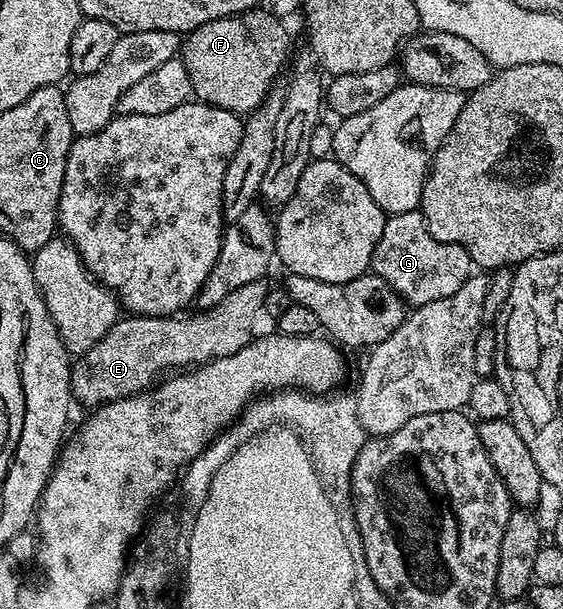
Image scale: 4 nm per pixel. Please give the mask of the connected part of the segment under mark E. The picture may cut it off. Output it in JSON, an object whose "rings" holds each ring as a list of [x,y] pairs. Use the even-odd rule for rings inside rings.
{"rings":[[[266,279],[248,282],[247,285],[233,290],[233,294],[225,294],[217,306],[196,311],[197,314],[176,314],[173,316],[136,316],[124,315],[112,326],[109,334],[101,338],[85,355],[78,357],[71,365],[71,395],[76,405],[84,404],[87,410],[94,410],[100,404],[108,404],[110,400],[120,400],[126,396],[136,396],[152,387],[164,374],[176,370],[190,370],[200,364],[208,364],[211,360],[225,358],[229,354],[237,354],[256,335],[255,323],[264,315],[263,303],[269,291]]]}

